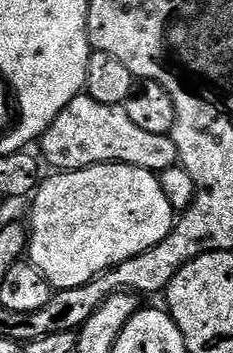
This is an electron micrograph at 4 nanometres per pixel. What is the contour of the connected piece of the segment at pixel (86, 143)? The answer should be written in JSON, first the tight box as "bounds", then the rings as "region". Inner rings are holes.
{"bounds":[40,92,178,176],"region":[[[84,92],[75,100],[71,100],[71,104],[67,104],[67,108],[59,112],[59,116],[55,116],[47,132],[41,135],[40,146],[40,157],[44,165],[53,166],[49,168],[57,172],[118,162],[124,166],[150,170],[152,174],[159,176],[167,168],[178,165],[177,149],[172,136],[147,132],[131,121],[131,116],[127,116],[124,106],[99,104],[99,100],[91,100],[91,96]]]}

